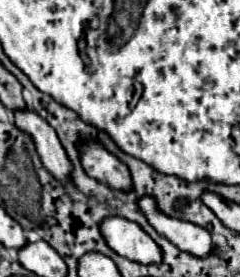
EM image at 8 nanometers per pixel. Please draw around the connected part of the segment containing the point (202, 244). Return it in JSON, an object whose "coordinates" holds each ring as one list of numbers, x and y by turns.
{"coordinates":[[143,197,139,201,139,209,141,209,141,213,145,213,145,217,157,229,159,235,169,239,181,251,185,251,193,257,201,257,201,259,209,257,213,253,215,245,211,241,211,235,209,235,209,231,201,229,199,225,193,225,187,221,177,221,173,217,165,217,161,211,157,211,157,205,153,205,151,197]]}

